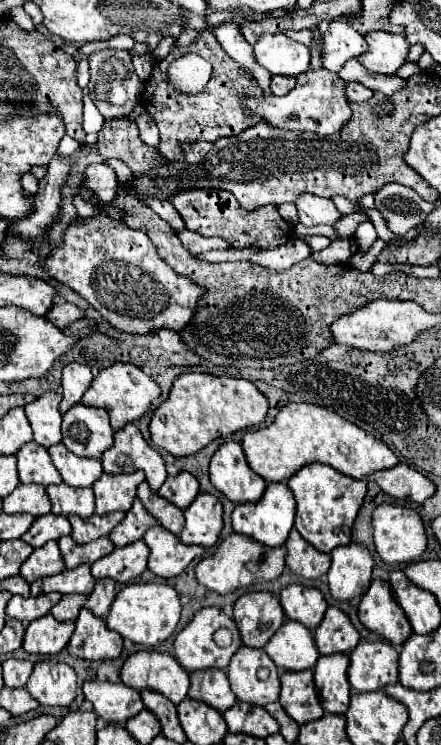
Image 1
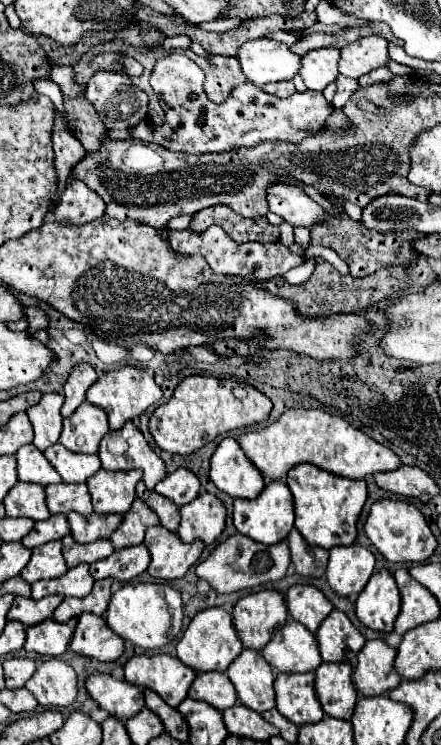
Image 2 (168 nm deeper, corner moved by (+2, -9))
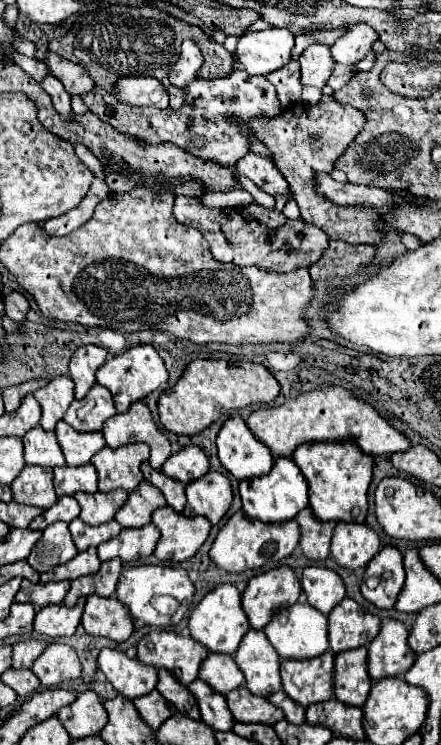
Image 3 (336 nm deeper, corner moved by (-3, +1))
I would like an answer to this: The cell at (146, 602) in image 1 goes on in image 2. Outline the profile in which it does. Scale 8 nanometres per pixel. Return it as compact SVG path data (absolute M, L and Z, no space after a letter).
M126 583L112 595L106 611L108 627L122 639L128 639L144 649L156 649L170 643L182 629L182 617L184 605L180 591L168 583Z

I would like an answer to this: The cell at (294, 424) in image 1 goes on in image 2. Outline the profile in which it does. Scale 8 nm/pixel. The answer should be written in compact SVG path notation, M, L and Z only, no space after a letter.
M288 409L268 427L240 435L238 443L246 457L264 473L268 483L284 481L288 469L298 463L312 463L348 479L364 479L366 475L400 467L400 459L392 449L358 431L340 415L330 415L322 409Z

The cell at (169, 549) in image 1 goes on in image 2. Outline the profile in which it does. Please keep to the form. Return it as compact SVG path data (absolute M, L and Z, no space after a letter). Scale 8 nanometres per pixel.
M162 525L150 527L146 531L144 545L152 555L148 573L156 579L166 579L166 581L184 577L186 571L198 561L204 549L204 543L200 541L182 543L176 533L168 531Z

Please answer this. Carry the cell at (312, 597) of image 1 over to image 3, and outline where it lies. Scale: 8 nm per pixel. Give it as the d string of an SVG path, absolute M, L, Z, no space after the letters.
M305 567L301 587L307 603L323 615L329 615L331 609L345 597L345 585L341 577L325 567Z

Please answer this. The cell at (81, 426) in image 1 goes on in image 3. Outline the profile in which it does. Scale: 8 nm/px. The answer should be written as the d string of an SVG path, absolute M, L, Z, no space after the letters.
M93 385L83 401L71 403L63 421L81 433L95 433L101 431L103 423L113 415L115 405L111 393L101 385Z

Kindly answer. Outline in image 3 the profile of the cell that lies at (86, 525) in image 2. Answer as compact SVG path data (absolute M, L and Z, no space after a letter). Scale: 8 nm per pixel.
M117 489L117 491L109 491L109 493L75 493L73 495L77 499L77 503L81 505L81 519L87 525L103 525L107 521L111 521L117 513L117 507L121 507L127 501L127 493Z

